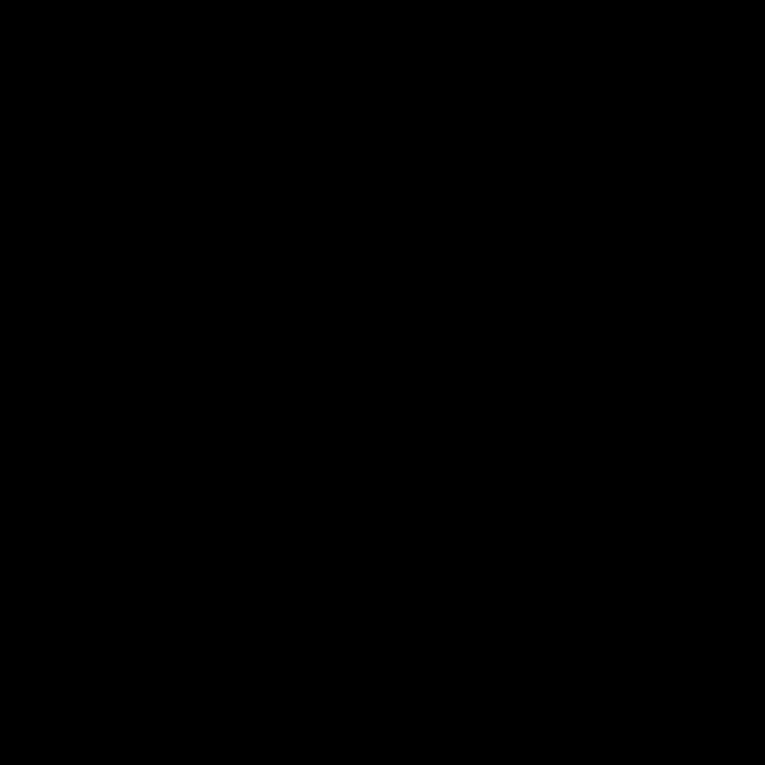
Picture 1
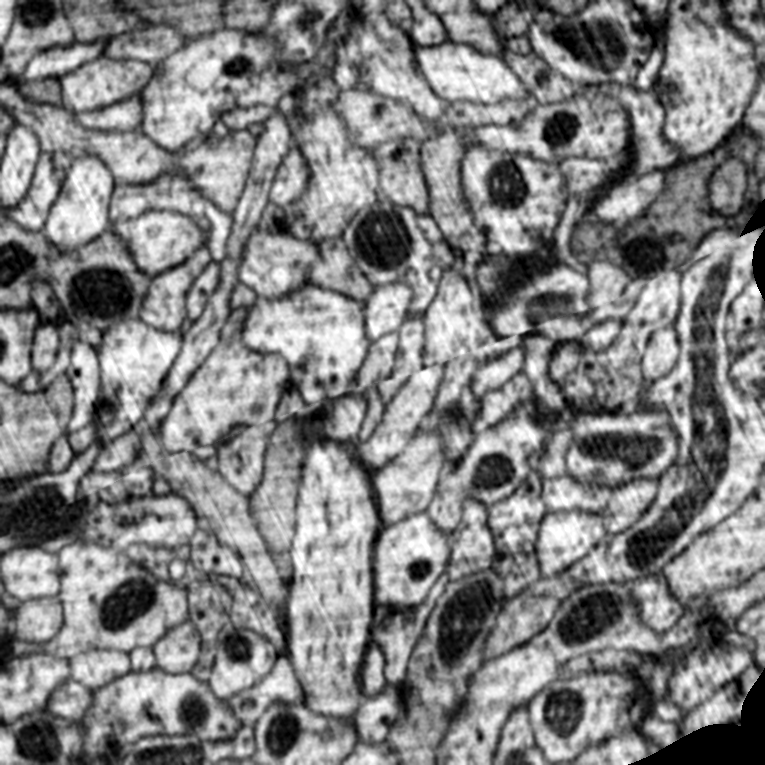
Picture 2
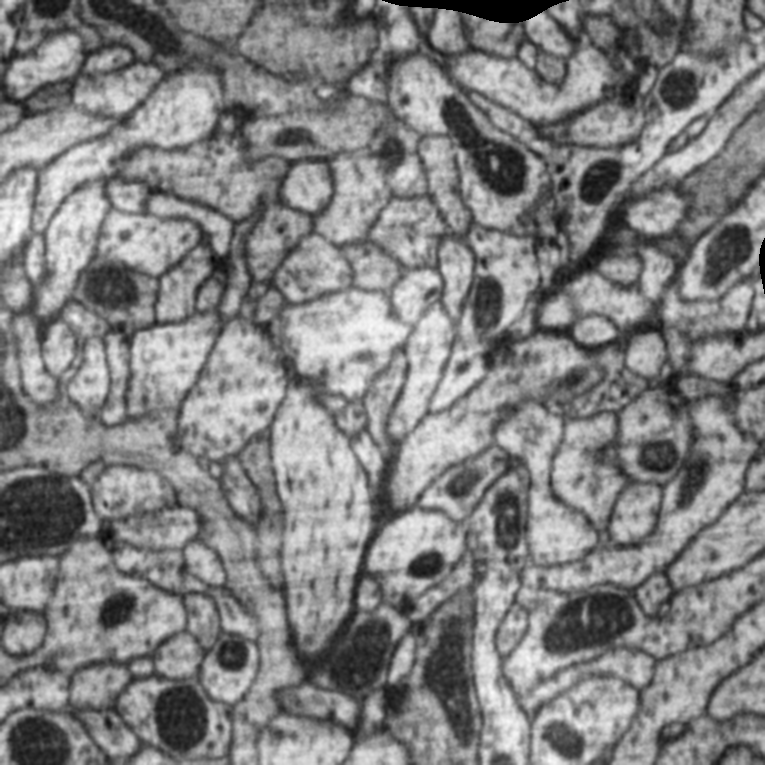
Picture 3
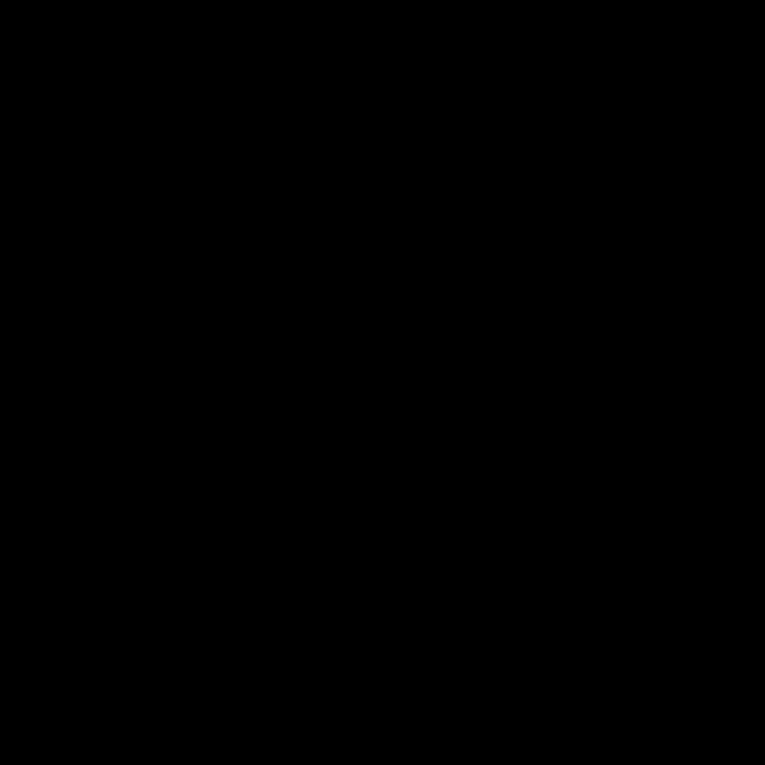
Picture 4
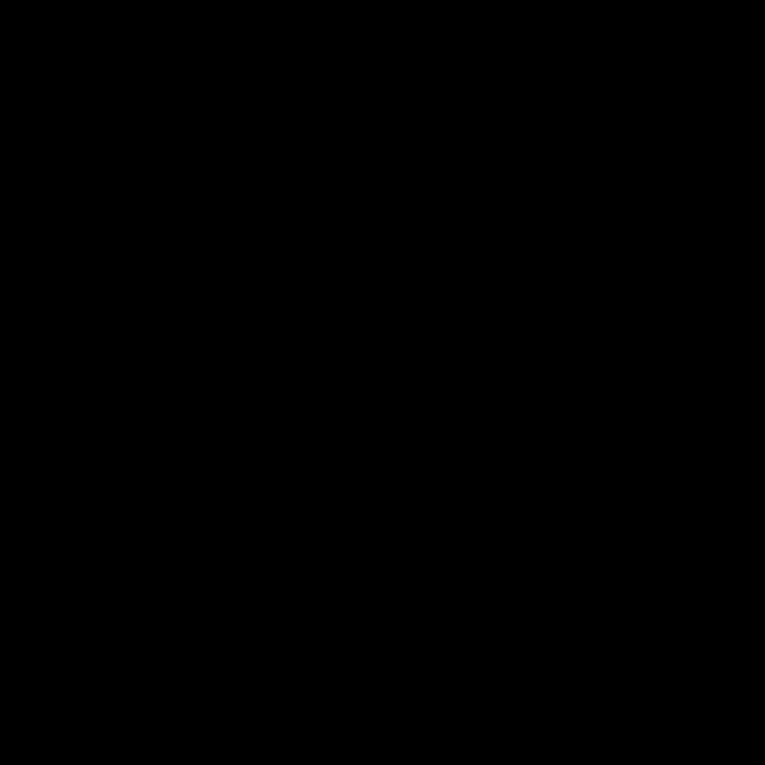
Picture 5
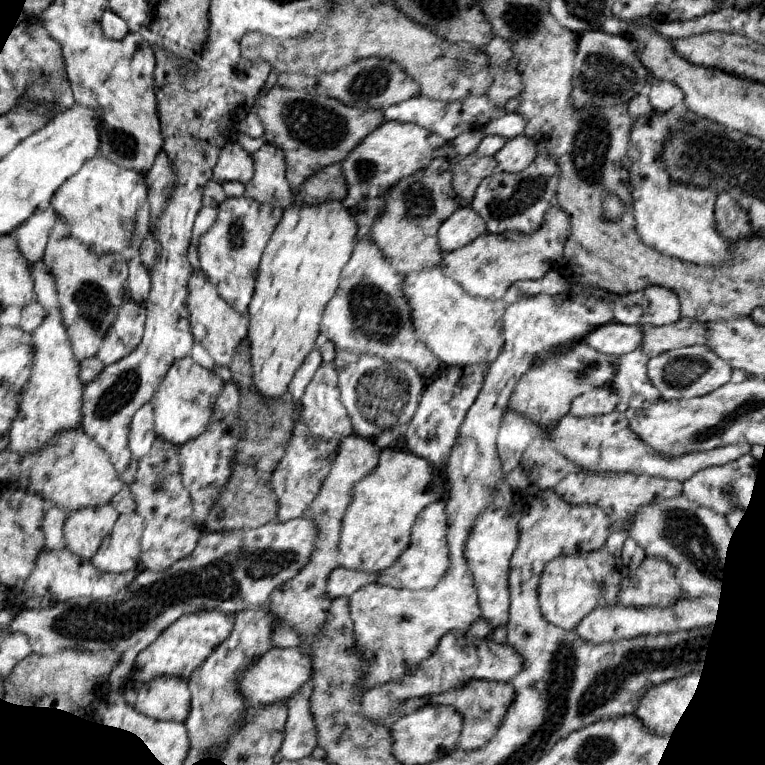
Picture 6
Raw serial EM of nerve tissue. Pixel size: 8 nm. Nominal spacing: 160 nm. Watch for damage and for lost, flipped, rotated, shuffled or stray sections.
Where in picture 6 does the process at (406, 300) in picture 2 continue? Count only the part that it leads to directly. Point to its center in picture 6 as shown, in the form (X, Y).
(460, 230)

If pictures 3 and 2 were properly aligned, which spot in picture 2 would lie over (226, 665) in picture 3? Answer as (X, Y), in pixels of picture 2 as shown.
(237, 660)

